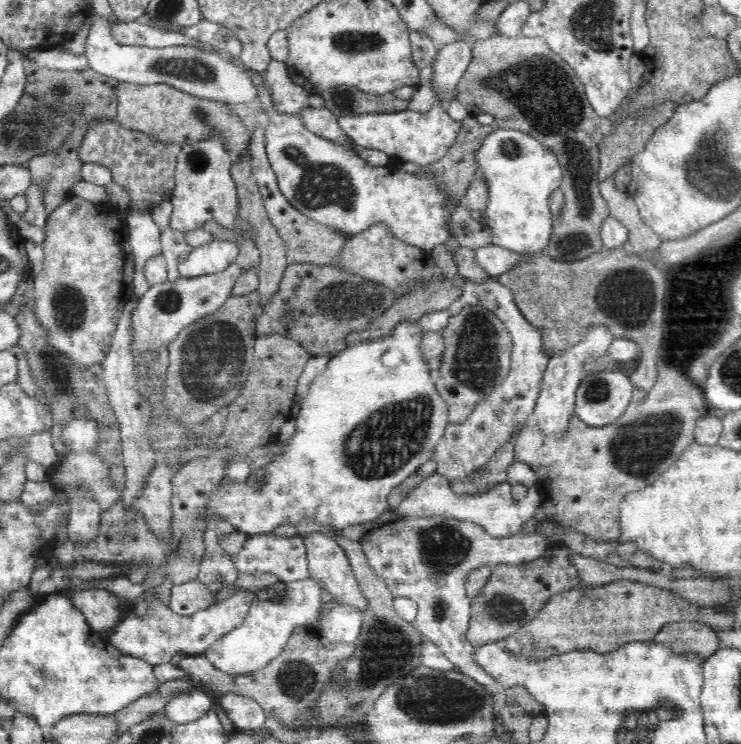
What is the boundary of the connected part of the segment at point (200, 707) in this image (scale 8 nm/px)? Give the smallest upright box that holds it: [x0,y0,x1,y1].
[158,689,214,725]

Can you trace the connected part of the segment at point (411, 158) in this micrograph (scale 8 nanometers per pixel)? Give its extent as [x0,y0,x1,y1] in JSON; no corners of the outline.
[338,100,460,166]

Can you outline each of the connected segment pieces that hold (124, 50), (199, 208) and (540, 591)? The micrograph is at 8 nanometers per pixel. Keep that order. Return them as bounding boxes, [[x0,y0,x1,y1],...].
[[81,13,258,106],[170,135,238,233],[466,548,580,648]]

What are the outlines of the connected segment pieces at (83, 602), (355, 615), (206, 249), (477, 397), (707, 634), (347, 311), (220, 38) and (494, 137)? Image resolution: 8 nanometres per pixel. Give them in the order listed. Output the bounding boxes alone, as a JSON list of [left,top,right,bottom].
[[68,588,124,632],[318,604,363,644],[180,240,239,278],[435,305,513,424],[653,621,721,659],[255,264,397,357],[168,20,242,59],[476,127,562,255]]

